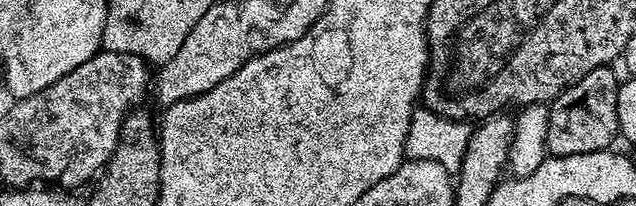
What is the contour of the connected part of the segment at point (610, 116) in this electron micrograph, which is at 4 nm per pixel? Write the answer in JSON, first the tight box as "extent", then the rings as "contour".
{"extent":[546,67,620,157],"contour":[[[603,67],[592,70],[581,77],[576,84],[570,85],[559,97],[549,102],[550,119],[548,121],[546,151],[551,157],[567,157],[568,155],[584,155],[595,153],[601,149],[609,150],[614,140],[619,140],[618,116],[616,115],[616,99],[620,77],[613,73],[613,68]]]}

